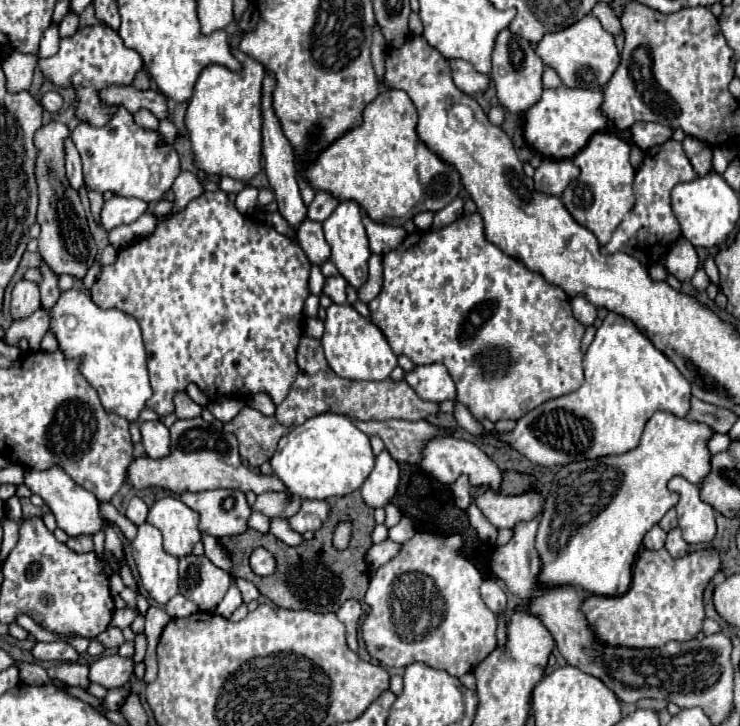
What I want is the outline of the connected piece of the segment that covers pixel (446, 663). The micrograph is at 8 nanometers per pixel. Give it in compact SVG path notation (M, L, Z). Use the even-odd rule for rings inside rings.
M429 532L415 534L393 560L375 572L365 594L371 612L361 624L371 658L397 668L423 662L459 678L473 672L497 648L497 618L479 594L483 574L461 556L461 544L459 534L449 538Z

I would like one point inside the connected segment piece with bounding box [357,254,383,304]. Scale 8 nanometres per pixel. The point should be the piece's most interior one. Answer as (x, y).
(372, 287)

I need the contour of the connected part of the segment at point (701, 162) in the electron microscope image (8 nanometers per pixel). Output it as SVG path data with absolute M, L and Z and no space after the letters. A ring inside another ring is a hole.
M687 136L683 142L683 152L689 158L693 170L699 176L705 176L707 172L711 172L711 148L707 144L701 144L701 140L693 140L691 136Z

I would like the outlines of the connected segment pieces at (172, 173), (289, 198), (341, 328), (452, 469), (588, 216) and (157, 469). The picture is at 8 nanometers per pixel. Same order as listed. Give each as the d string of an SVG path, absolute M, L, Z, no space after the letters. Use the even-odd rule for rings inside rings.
M117 106L103 128L95 128L89 122L81 120L71 134L71 140L83 160L83 176L89 190L101 194L113 192L115 196L133 196L145 202L153 202L159 200L179 176L177 154L157 154L159 158L147 164L133 162L133 114L125 106Z
M265 70L265 78L263 78L263 98L261 98L261 118L263 118L263 126L261 126L261 136L263 136L263 158L265 158L265 172L269 178L269 184L275 192L277 198L277 206L279 206L279 214L293 226L297 228L297 224L301 224L301 220L307 216L307 208L301 200L299 194L299 186L295 180L295 164L293 164L293 150L289 140L283 134L283 128L279 124L277 114L273 112L273 90L275 90L275 76Z
M331 304L327 308L327 318L325 318L325 334L321 338L325 358L329 366L341 376L349 380L371 380L379 382L389 378L393 368L397 366L397 356L393 354L391 346L387 344L383 332L363 318L353 306L349 304Z
M439 436L439 438L431 440L425 446L421 468L425 472L429 472L433 478L437 478L441 484L453 484L461 474L465 474L469 478L471 486L487 486L493 492L499 492L501 478L503 478L499 466L483 450L479 450L473 442L457 440L453 436Z
M597 132L589 144L573 158L573 162L581 168L577 180L573 180L561 200L575 222L591 230L599 244L605 246L611 240L613 230L623 222L623 218L631 212L635 196L633 196L633 178L635 170L629 164L629 144L621 138L605 132Z
M191 418L191 420L177 420L171 428L171 454L153 460L153 458L137 458L129 466L129 484L137 490L161 486L165 490L171 490L175 494L181 494L185 490L189 492L205 492L205 490L217 490L217 488L237 488L241 492L285 492L289 498L285 484L277 476L263 476L251 472L247 466L243 466L239 452L237 452L237 438L229 432L217 430L213 424L205 422L203 418Z

